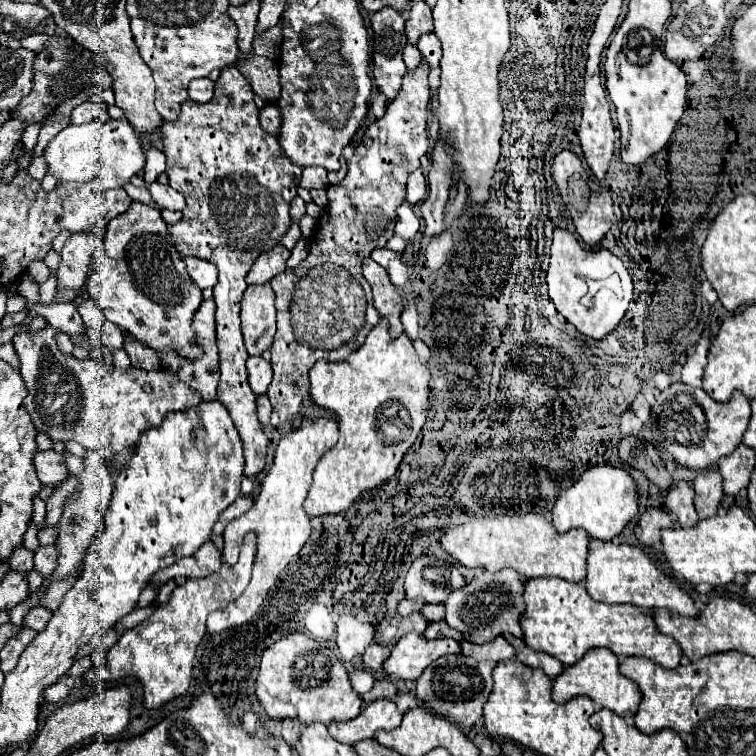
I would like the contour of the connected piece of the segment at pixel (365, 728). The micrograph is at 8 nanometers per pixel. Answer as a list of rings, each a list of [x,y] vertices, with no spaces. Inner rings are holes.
[[[374,700],[366,710],[348,722],[332,722],[328,726],[334,740],[342,744],[356,744],[366,738],[374,738],[376,730],[392,730],[402,722],[402,712],[392,700]]]

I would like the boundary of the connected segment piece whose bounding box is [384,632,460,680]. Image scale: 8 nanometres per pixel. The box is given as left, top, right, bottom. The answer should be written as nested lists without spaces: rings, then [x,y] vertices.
[[[412,632],[394,646],[390,658],[384,662],[384,670],[402,680],[416,680],[436,658],[448,654],[460,654],[460,644],[456,640],[428,640],[422,634]]]

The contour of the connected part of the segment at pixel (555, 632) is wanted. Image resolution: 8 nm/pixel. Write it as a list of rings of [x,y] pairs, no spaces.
[[[534,578],[526,582],[524,590],[526,612],[522,618],[524,642],[536,650],[558,658],[564,666],[572,666],[584,658],[592,648],[608,648],[620,658],[644,656],[664,668],[676,668],[682,650],[668,634],[658,632],[654,618],[636,606],[612,606],[596,602],[586,592],[584,584],[564,582],[560,578]]]

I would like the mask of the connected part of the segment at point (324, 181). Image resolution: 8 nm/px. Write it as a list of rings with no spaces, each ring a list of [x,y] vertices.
[[[312,166],[312,168],[304,168],[302,172],[302,182],[300,182],[302,188],[328,188],[328,178],[326,178],[326,170],[318,168],[318,166]]]

